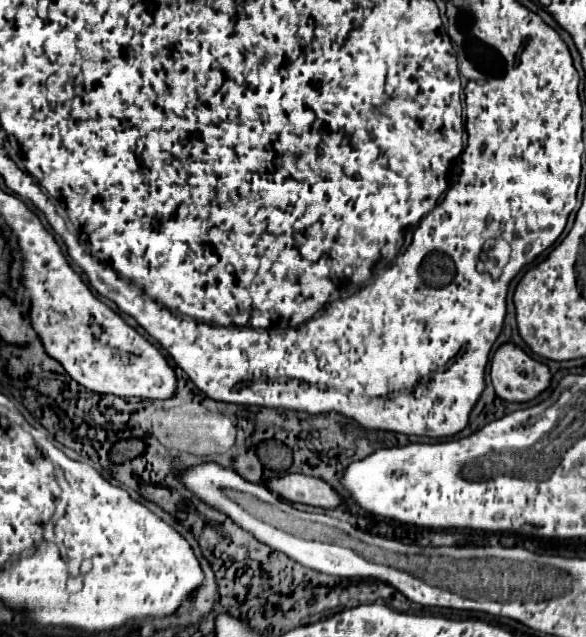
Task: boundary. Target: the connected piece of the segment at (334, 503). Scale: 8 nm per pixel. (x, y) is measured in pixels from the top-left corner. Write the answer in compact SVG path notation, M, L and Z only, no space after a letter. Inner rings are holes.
M305 474L273 476L263 486L271 490L271 494L287 502L299 502L299 504L321 506L321 508L337 508L341 504L339 494L327 482Z

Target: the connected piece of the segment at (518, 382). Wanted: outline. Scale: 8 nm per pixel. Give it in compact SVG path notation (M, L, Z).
M513 342L501 344L491 360L491 382L499 398L529 402L549 386L551 372Z

